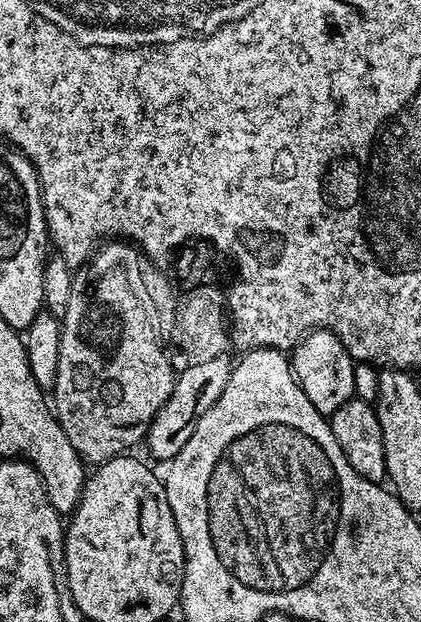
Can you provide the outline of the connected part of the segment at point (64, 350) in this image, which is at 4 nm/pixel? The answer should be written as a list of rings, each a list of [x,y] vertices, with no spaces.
[[[108,242],[103,246],[97,247],[93,251],[90,259],[83,266],[75,269],[70,286],[70,303],[66,306],[66,314],[60,322],[60,349],[58,350],[58,378],[54,395],[56,395],[56,404],[54,400],[54,415],[66,438],[70,438],[70,446],[78,450],[80,459],[88,466],[99,466],[105,464],[110,458],[125,455],[136,443],[143,441],[148,435],[150,422],[158,414],[159,408],[170,398],[171,391],[174,390],[177,373],[172,367],[169,353],[166,351],[162,339],[156,334],[154,326],[154,302],[152,301],[153,289],[144,281],[144,272],[140,269],[140,260],[142,256],[131,243],[128,242]]]

